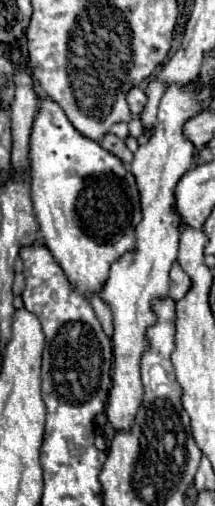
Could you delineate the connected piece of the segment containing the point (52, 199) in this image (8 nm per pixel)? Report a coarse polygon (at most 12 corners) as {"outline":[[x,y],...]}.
{"outline":[[40,98],[30,192],[42,240],[100,292],[142,218],[132,172]]}

